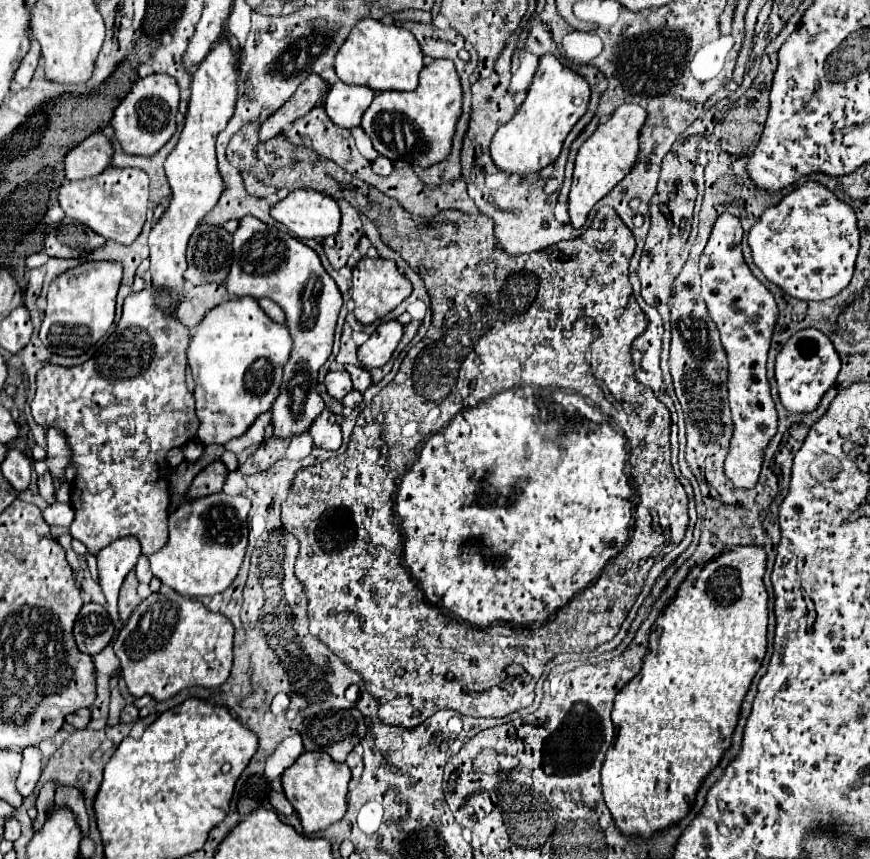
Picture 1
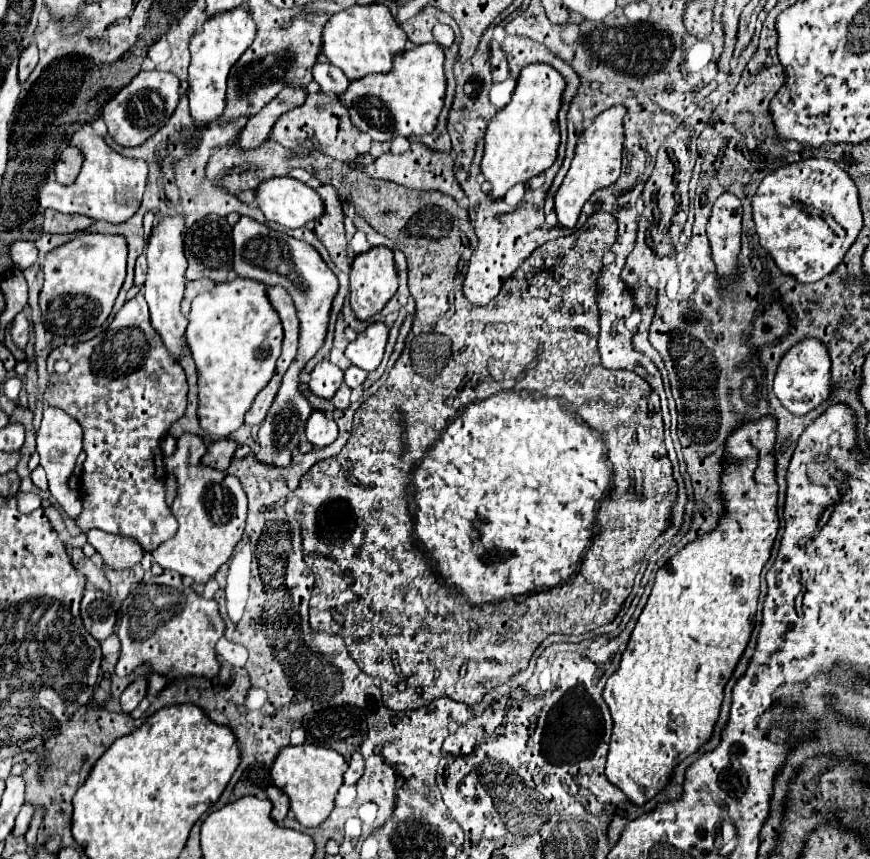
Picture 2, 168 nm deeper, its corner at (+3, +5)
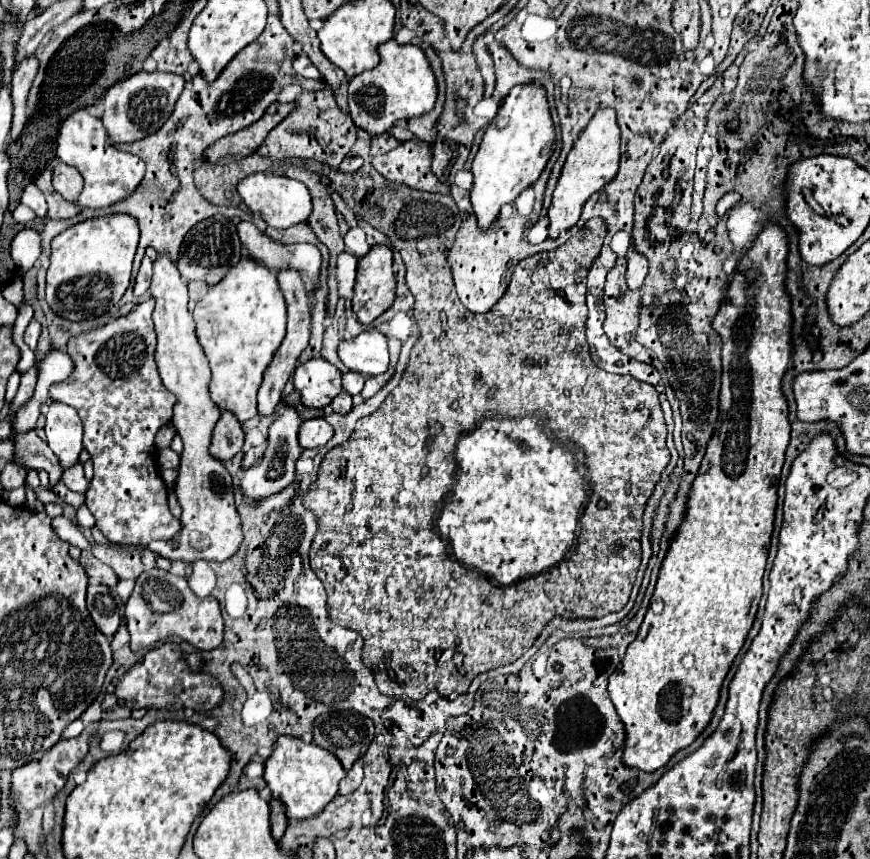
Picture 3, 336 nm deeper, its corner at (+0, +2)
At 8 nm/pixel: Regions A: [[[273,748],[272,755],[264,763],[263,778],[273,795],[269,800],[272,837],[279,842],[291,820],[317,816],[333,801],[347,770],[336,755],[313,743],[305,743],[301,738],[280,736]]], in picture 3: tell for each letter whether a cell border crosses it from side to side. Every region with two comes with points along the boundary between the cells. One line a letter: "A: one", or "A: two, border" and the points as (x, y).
A: two, border (273, 798), (277, 798), (283, 804), (284, 813), (290, 820)

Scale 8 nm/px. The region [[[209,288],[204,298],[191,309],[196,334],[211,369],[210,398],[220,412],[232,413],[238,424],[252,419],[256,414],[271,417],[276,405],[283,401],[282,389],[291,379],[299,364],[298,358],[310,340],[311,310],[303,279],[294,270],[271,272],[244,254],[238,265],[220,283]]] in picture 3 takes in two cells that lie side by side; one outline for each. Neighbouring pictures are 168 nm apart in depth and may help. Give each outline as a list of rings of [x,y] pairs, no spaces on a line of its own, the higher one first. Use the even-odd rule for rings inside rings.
[[[244,254],[227,276],[209,287],[204,298],[191,307],[196,323],[196,334],[211,369],[210,398],[220,412],[234,415],[243,424],[257,414],[257,394],[265,380],[265,373],[287,332],[287,308],[279,288],[277,274]]]
[[[283,270],[277,272],[277,280],[279,288],[285,300],[287,308],[287,332],[283,338],[282,344],[279,345],[278,351],[274,354],[274,360],[265,373],[265,380],[262,382],[260,390],[257,394],[257,415],[260,417],[271,417],[274,415],[276,405],[282,399],[284,385],[291,379],[291,374],[294,373],[298,362],[298,358],[302,351],[306,349],[311,335],[311,310],[309,307],[309,295],[304,287],[303,279],[294,270]]]

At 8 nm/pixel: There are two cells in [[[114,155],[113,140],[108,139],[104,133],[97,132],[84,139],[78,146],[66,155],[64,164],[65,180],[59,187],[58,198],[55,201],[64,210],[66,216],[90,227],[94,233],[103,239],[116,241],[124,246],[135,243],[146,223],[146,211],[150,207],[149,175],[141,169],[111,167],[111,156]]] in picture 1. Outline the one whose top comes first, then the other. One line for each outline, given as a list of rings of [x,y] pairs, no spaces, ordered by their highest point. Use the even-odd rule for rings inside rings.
[[[97,132],[84,139],[66,155],[65,178],[71,181],[86,180],[103,173],[114,155],[113,140]]]
[[[108,166],[96,177],[79,181],[65,179],[55,202],[66,216],[87,225],[103,239],[129,246],[135,243],[146,223],[146,211],[151,205],[149,190],[149,175],[141,169]]]

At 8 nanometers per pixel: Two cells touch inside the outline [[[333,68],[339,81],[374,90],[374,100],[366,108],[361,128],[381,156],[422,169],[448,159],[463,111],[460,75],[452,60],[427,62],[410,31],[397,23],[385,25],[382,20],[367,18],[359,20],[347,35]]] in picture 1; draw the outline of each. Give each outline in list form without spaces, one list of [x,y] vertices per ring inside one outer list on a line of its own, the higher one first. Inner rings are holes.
[[[362,19],[347,35],[335,56],[333,68],[339,81],[348,85],[370,87],[374,92],[414,91],[418,87],[419,76],[427,59],[419,47],[418,40],[399,24],[385,25],[374,19]]]
[[[439,58],[426,62],[414,91],[375,92],[361,128],[381,156],[426,169],[448,159],[462,111],[463,90],[457,68],[452,60]]]

